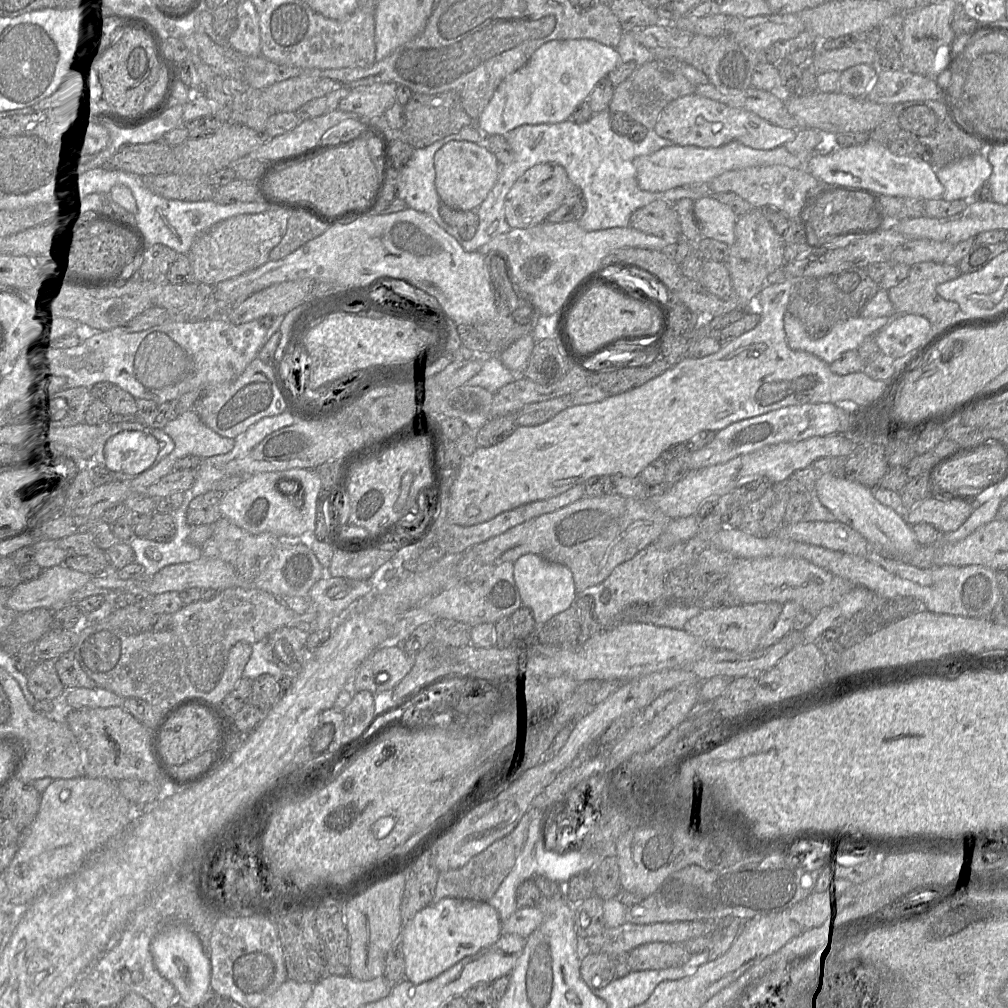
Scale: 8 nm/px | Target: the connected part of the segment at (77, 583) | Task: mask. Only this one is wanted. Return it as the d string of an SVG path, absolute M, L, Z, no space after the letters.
M66 565L51 567L38 577L22 581L10 589L7 606L16 613L39 608L52 611L70 603L71 595L87 584L91 575Z

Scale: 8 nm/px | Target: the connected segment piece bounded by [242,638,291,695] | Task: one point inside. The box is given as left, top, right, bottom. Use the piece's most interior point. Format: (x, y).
(260, 663)

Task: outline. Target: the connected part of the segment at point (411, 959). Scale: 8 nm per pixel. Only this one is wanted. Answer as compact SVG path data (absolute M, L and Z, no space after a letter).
M443 898L420 910L402 930L405 980L420 984L492 945L502 934L502 920L488 902Z

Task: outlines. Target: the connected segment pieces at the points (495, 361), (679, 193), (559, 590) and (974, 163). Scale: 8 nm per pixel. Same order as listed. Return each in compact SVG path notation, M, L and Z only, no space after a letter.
M498 355L481 357L483 366L480 372L469 379L465 385L480 386L494 394L519 377L503 365Z
M603 110L585 123L576 123L571 118L558 123L521 125L503 135L513 152L509 164L500 166L500 173L494 187L485 200L475 209L480 219L478 232L470 240L463 240L459 234L459 243L468 252L477 251L494 237L507 233L511 227L506 221L504 202L514 183L532 166L553 162L561 165L569 180L578 187L584 197L586 210L578 224L586 231L598 231L630 225L634 211L653 201L676 202L682 198L698 199L707 193L706 186L680 186L664 192L642 190L637 183L633 160L659 149L676 145L672 141L658 136L654 129L648 130L645 138L634 142L627 136L616 134L610 127L610 111Z
M525 554L513 563L514 580L523 606L533 613L542 625L555 615L572 606L577 597L577 590L571 570L561 564L550 562L537 554Z
M985 154L966 157L945 167L936 169L936 175L944 186L943 199L946 201L970 201L977 188L987 182L992 166Z

